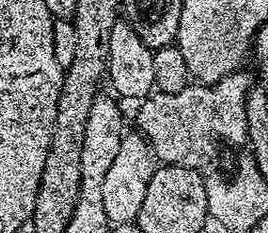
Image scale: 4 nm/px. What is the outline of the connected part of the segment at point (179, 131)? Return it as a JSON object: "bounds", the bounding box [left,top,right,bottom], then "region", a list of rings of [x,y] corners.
{"bounds":[137,70,251,169],"region":[[[245,70],[238,71],[232,76],[224,76],[218,84],[202,84],[191,82],[183,90],[178,92],[154,91],[140,105],[137,112],[137,124],[145,141],[151,146],[154,157],[161,164],[178,164],[188,168],[204,169],[204,164],[209,164],[217,156],[217,147],[221,143],[242,144],[249,139],[249,127],[247,126],[247,110],[245,103],[249,97],[251,76]]]}

